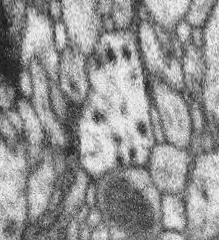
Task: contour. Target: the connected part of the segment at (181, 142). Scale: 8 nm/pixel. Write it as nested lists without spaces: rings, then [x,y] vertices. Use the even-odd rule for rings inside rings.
[[[149,78],[148,89],[152,104],[158,111],[161,137],[185,151],[194,145],[187,103],[163,78]]]

